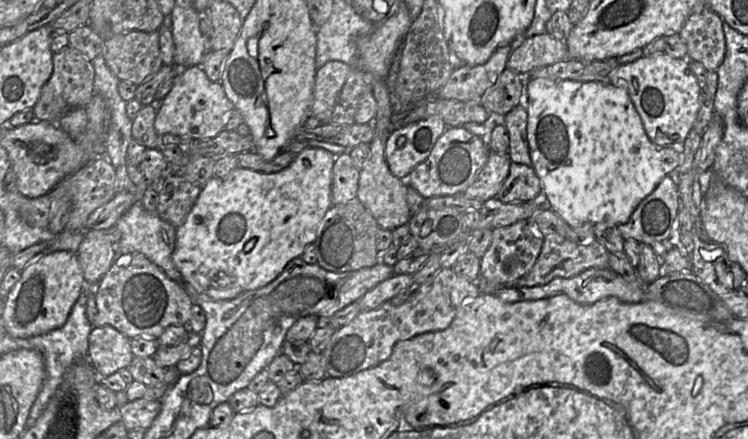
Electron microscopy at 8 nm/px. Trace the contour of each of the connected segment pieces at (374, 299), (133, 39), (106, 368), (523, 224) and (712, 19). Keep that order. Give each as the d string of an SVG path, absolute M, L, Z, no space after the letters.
M393 275L370 289L357 302L359 302L362 311L373 310L411 286L415 286L413 275Z
M130 31L112 36L103 42L102 55L109 69L121 80L135 85L154 76L163 66L159 45L159 32Z
M112 326L93 328L88 358L101 377L108 377L122 368L129 369L134 358L131 339Z
M526 220L492 229L491 243L480 258L480 281L487 285L511 284L525 276L535 264L541 251L543 238Z
M705 7L690 15L680 32L687 45L686 58L702 63L707 71L717 71L725 58L723 21L717 13Z

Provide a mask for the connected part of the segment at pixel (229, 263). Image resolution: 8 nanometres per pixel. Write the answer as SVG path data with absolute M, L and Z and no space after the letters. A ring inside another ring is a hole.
M305 148L296 155L293 162L285 169L274 173L262 173L248 168L238 166L225 177L210 178L201 189L201 192L188 214L183 225L176 230L176 243L172 254L172 260L187 281L198 293L207 295L213 300L231 300L243 292L261 288L277 278L285 266L293 259L301 257L307 245L315 242L318 235L320 223L327 210L332 206L332 169L335 162L335 155L322 148Z

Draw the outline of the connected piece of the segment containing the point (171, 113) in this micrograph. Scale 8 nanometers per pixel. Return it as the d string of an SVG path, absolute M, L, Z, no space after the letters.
M198 66L187 67L175 80L168 95L161 100L154 127L158 135L170 133L179 137L207 140L220 134L228 120L228 113L234 109L220 83L211 81Z

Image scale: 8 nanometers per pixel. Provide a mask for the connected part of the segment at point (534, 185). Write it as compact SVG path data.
M510 164L509 174L495 198L503 203L533 201L541 192L541 181L532 166Z

